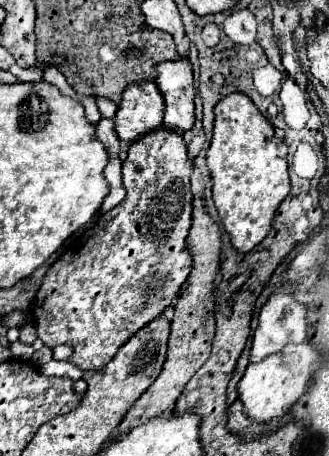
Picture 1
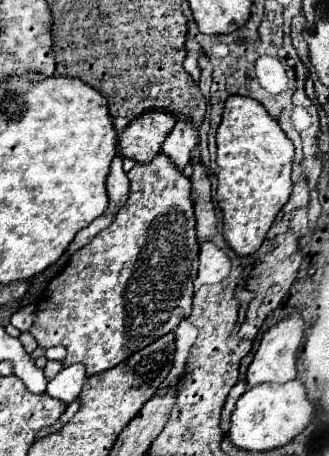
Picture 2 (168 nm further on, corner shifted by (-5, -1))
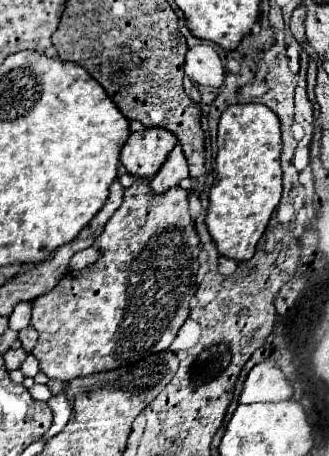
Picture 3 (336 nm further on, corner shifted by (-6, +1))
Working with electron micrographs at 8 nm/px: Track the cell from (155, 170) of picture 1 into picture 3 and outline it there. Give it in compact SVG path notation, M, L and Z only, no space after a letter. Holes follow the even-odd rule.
M136 179L134 185L124 191L122 205L106 223L94 245L102 249L102 257L94 265L82 271L70 271L54 291L32 301L30 325L38 331L38 345L32 355L38 359L40 371L54 379L70 381L100 371L112 371L148 355L168 351L178 329L188 319L190 299L198 287L200 239L188 213L188 193L182 187L172 187L164 195L152 195L148 179Z

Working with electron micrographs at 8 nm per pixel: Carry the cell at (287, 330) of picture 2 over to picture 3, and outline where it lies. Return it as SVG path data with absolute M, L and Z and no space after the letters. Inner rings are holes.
M272 361L254 365L240 393L240 403L278 403L286 399L292 399L292 387L284 373Z

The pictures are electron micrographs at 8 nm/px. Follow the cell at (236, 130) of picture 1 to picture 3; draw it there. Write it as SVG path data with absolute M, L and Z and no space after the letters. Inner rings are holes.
M238 103L226 107L218 123L216 183L208 191L208 211L204 223L222 257L248 261L280 203L280 121L260 103Z

